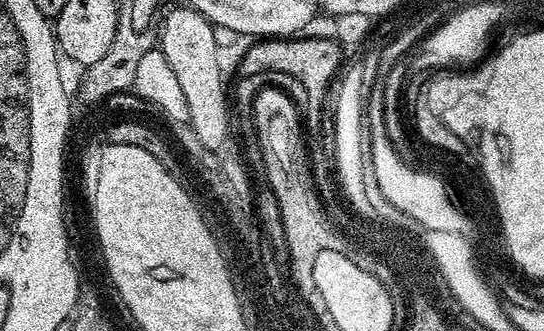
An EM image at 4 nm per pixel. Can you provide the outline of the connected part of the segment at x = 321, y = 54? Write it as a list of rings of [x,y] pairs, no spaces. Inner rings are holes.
[[[296,35],[291,39],[256,39],[251,42],[252,46],[244,53],[240,61],[240,73],[244,77],[256,77],[265,70],[268,73],[285,73],[300,77],[307,86],[307,92],[311,96],[312,108],[318,108],[320,96],[323,96],[325,85],[342,69],[340,52],[342,46],[336,40],[325,35],[319,37],[304,37],[308,35]],[[264,57],[264,65],[260,60]]]

